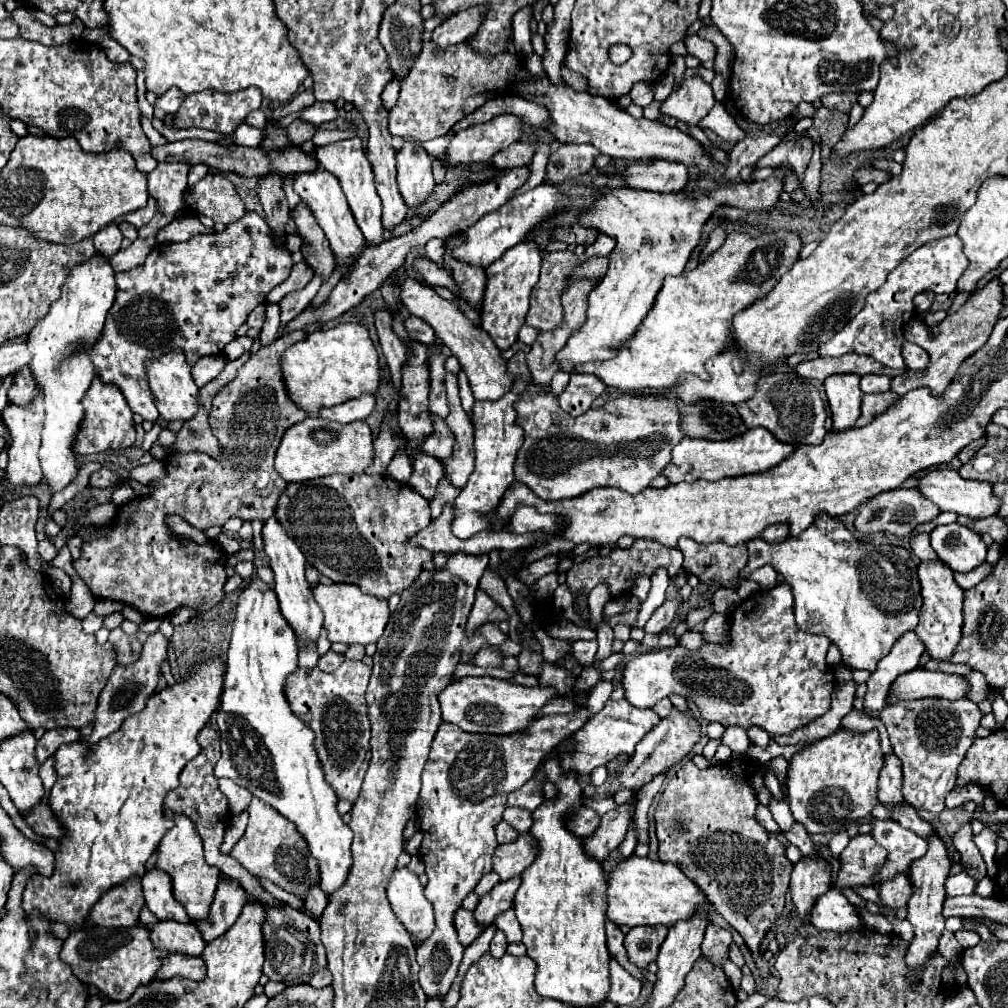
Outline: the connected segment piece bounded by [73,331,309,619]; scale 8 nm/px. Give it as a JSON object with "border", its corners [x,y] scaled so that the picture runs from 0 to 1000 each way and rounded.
{"border":[[[297,328],[297,332],[281,332],[281,334],[277,334],[271,342],[259,344],[259,346],[257,346],[253,352],[249,352],[249,356],[237,366],[235,374],[233,374],[225,384],[221,384],[221,386],[213,392],[213,396],[211,396],[211,410],[207,412],[207,420],[209,420],[211,430],[213,430],[213,434],[217,436],[221,447],[225,447],[225,455],[223,455],[223,457],[215,459],[211,453],[207,453],[207,451],[203,451],[203,449],[170,449],[170,451],[166,451],[166,455],[164,455],[164,471],[162,471],[158,477],[152,477],[152,479],[150,479],[150,481],[154,483],[154,489],[152,489],[150,493],[138,493],[138,495],[132,495],[132,497],[128,497],[126,501],[122,501],[122,503],[118,505],[116,513],[112,515],[114,521],[110,521],[110,523],[106,525],[104,533],[96,533],[96,531],[94,531],[94,525],[86,525],[86,527],[82,525],[82,527],[78,527],[78,531],[84,535],[84,539],[82,539],[80,553],[78,553],[76,557],[72,557],[72,564],[74,564],[76,570],[86,578],[86,582],[90,584],[90,588],[92,588],[96,594],[112,594],[112,596],[118,596],[118,598],[122,598],[122,600],[128,600],[128,602],[140,606],[140,608],[146,610],[148,614],[150,614],[150,612],[170,610],[170,608],[176,606],[178,602],[193,602],[193,604],[197,604],[197,606],[205,606],[205,604],[209,604],[211,600],[215,600],[215,598],[221,594],[221,578],[223,578],[223,574],[225,574],[225,570],[223,570],[225,549],[223,549],[217,541],[213,541],[213,539],[195,541],[195,539],[191,539],[191,537],[188,537],[188,535],[184,535],[184,533],[174,531],[174,529],[166,523],[164,513],[166,513],[166,509],[176,509],[176,511],[180,511],[182,515],[186,515],[191,523],[203,527],[203,525],[207,525],[207,523],[211,523],[211,521],[221,523],[221,519],[223,519],[227,513],[241,513],[241,515],[245,515],[241,509],[247,509],[247,517],[251,517],[251,515],[263,517],[263,515],[267,515],[267,511],[271,511],[271,507],[273,507],[273,503],[275,503],[275,497],[277,497],[279,489],[281,489],[283,483],[285,483],[283,475],[279,475],[279,471],[271,465],[271,455],[273,455],[275,441],[277,441],[281,430],[283,430],[289,422],[293,422],[293,420],[301,418],[303,414],[307,414],[299,404],[293,402],[293,398],[287,394],[287,390],[285,390],[285,386],[283,386],[283,378],[281,378],[281,372],[279,372],[279,352],[281,352],[281,348],[283,348],[285,344],[289,344],[289,342],[293,342],[293,340],[297,340],[297,338],[301,338],[303,334],[305,334],[305,330],[303,330],[303,328]]]}

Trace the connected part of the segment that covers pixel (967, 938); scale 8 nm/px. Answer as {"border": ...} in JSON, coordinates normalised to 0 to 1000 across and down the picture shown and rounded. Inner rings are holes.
{"border":[[[957,922],[947,925],[947,931],[956,942],[966,939],[973,934],[973,930],[969,925],[959,924]]]}

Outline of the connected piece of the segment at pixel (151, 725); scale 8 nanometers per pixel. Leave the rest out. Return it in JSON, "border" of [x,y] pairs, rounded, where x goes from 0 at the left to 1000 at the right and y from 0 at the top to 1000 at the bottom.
{"border":[[[217,654],[201,656],[197,662],[189,664],[189,674],[184,674],[182,678],[174,678],[172,682],[164,682],[162,686],[154,688],[140,707],[124,713],[120,723],[116,723],[108,731],[96,737],[72,735],[57,743],[57,747],[53,749],[57,775],[49,789],[49,801],[64,822],[64,828],[59,832],[59,842],[55,844],[53,868],[33,868],[31,874],[25,878],[25,908],[31,908],[31,904],[37,902],[47,914],[64,916],[70,924],[94,920],[86,916],[86,908],[98,894],[98,890],[110,880],[128,874],[130,870],[140,872],[144,868],[146,852],[156,842],[166,822],[172,818],[162,809],[162,793],[178,779],[180,763],[197,747],[193,731],[217,699],[221,666],[223,662]]]}

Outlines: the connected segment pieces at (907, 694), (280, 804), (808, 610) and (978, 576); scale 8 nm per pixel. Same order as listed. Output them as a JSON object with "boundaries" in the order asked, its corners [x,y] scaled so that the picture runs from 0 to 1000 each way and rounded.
{"boundaries":[[[[906,664],[894,670],[890,678],[886,678],[882,697],[890,697],[894,693],[914,693],[914,691],[930,691],[930,693],[947,695],[947,693],[957,693],[961,684],[963,682],[957,670]]],[[[253,572],[237,590],[233,608],[219,703],[215,705],[219,753],[213,759],[213,769],[231,773],[235,779],[247,783],[251,791],[293,816],[309,848],[316,854],[318,882],[328,890],[346,870],[350,858],[350,824],[334,807],[334,789],[320,771],[311,741],[311,725],[291,709],[283,693],[283,672],[293,662],[293,626],[279,610],[273,588]]],[[[816,511],[791,533],[783,531],[781,537],[769,541],[751,533],[741,545],[743,559],[734,567],[732,578],[745,566],[765,559],[787,582],[793,624],[820,630],[846,664],[868,666],[888,636],[912,618],[916,594],[910,557],[898,543],[854,537],[832,515]]],[[[975,559],[975,561],[969,563],[965,568],[947,568],[947,574],[949,574],[949,578],[951,578],[955,584],[961,584],[961,582],[969,580],[981,566],[983,566],[983,561],[981,561],[981,559]]]]}

